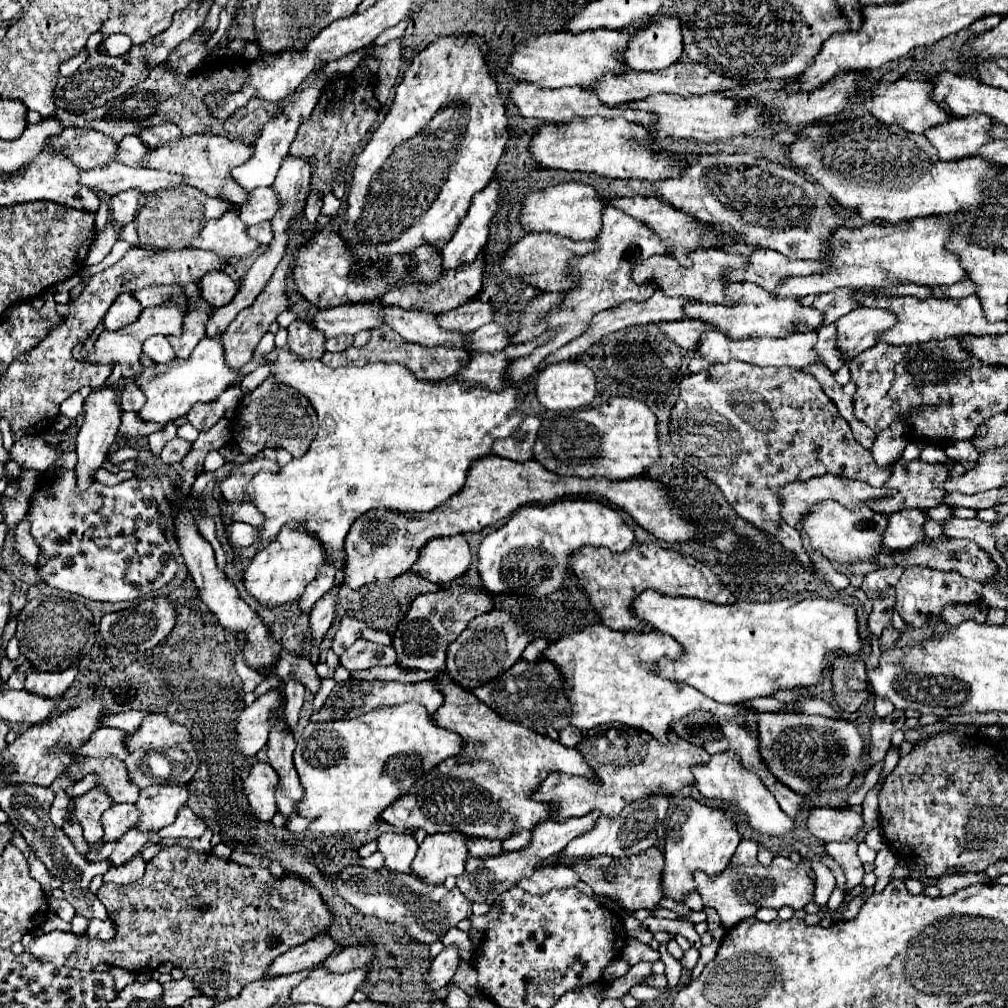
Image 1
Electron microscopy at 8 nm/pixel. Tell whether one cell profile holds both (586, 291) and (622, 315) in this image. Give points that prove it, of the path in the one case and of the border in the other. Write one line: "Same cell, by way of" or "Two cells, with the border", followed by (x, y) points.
Two cells, with the border (580, 335), (587, 329), (589, 322), (591, 322), (595, 314), (603, 310), (616, 308), (626, 301), (645, 301), (654, 294), (654, 291)

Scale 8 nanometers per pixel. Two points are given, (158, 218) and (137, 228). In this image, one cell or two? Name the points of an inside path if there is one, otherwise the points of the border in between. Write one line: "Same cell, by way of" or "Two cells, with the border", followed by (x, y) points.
Same cell, by way of (144, 215)

